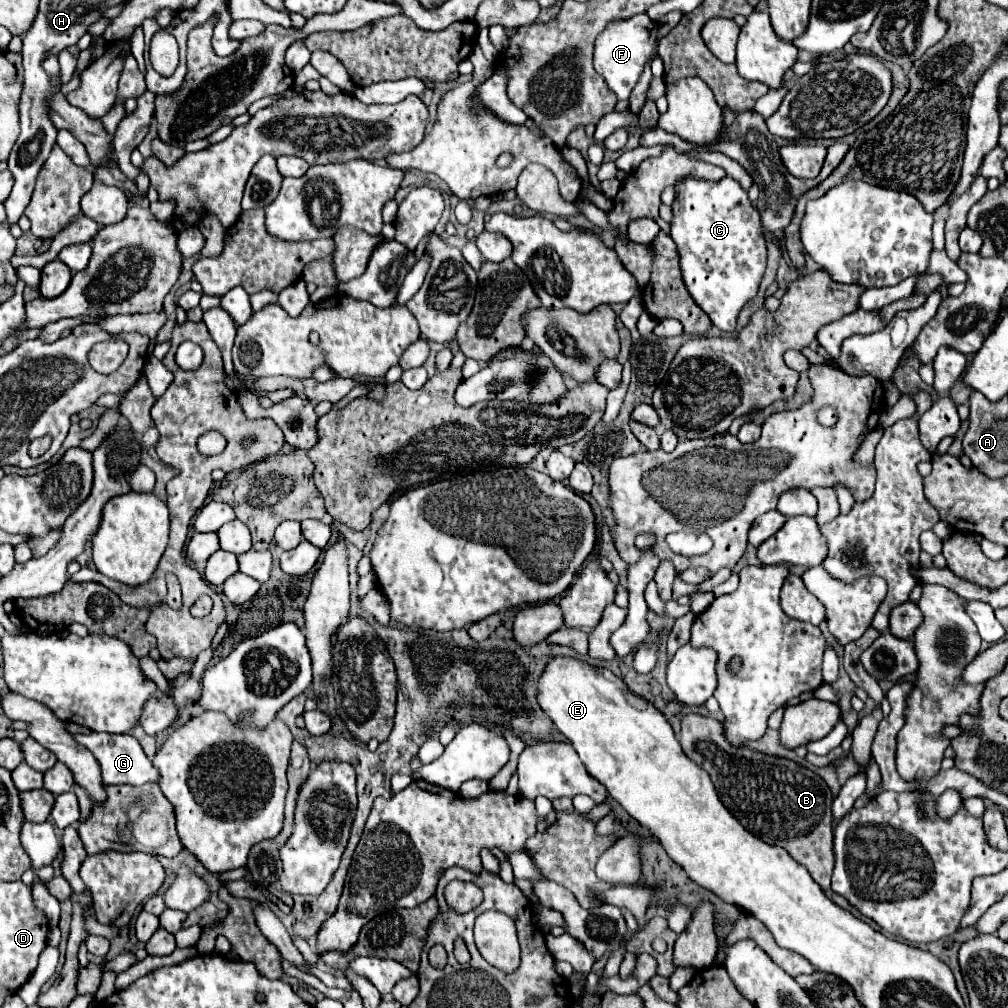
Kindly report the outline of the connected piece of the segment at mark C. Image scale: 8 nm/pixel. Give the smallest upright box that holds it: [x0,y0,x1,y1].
[670,176,766,334]

